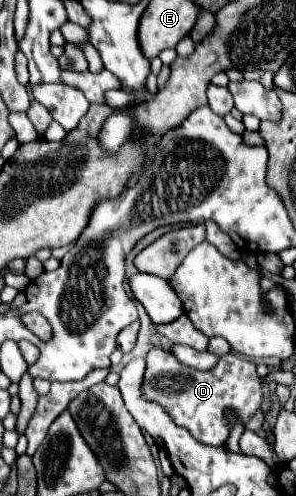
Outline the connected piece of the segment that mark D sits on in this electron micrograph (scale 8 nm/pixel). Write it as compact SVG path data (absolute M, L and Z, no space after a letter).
M154 347L146 355L142 397L158 403L160 407L164 405L164 411L172 417L172 421L184 427L196 441L204 445L224 445L232 429L226 411L232 411L238 421L248 423L260 409L264 393L256 365L240 355L228 353L220 357L214 369L198 371L180 363L172 353Z

